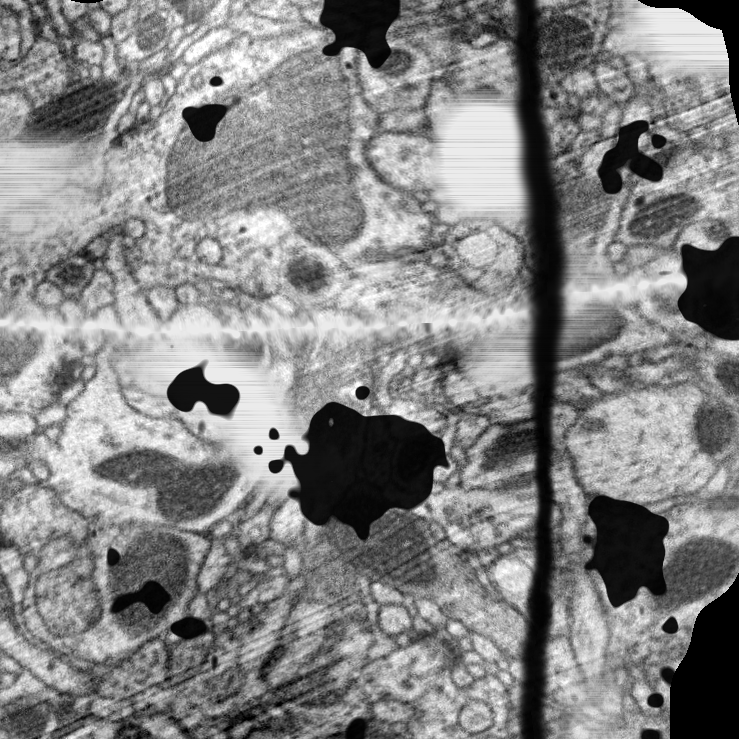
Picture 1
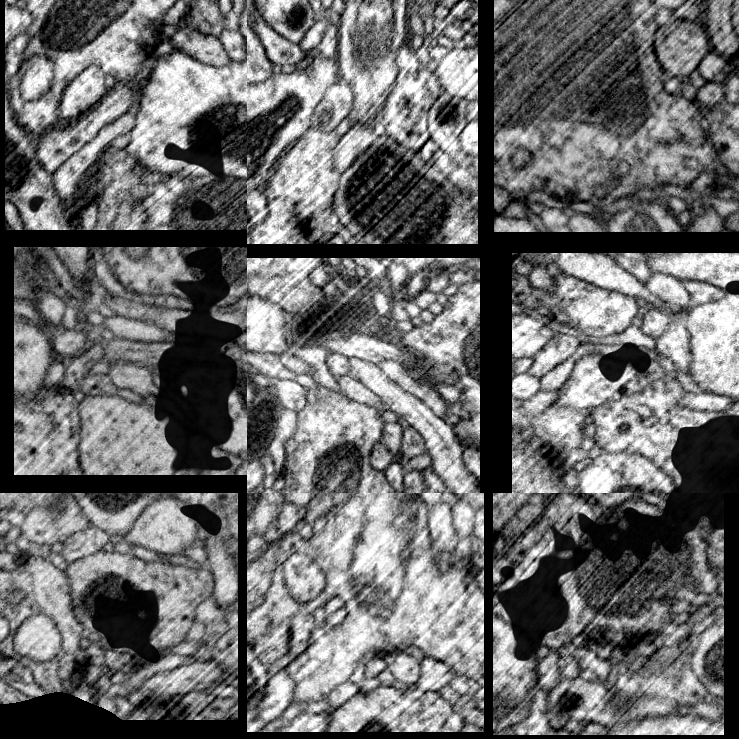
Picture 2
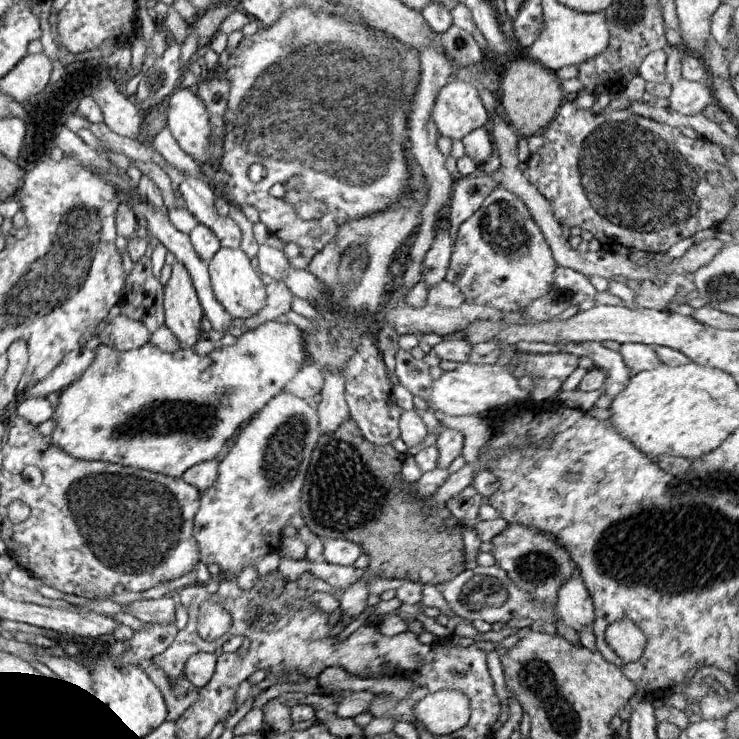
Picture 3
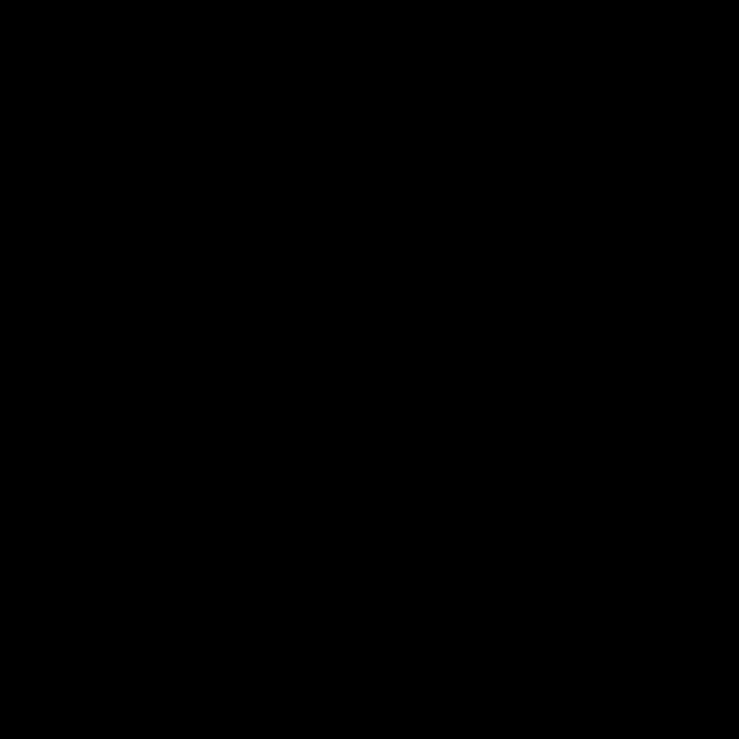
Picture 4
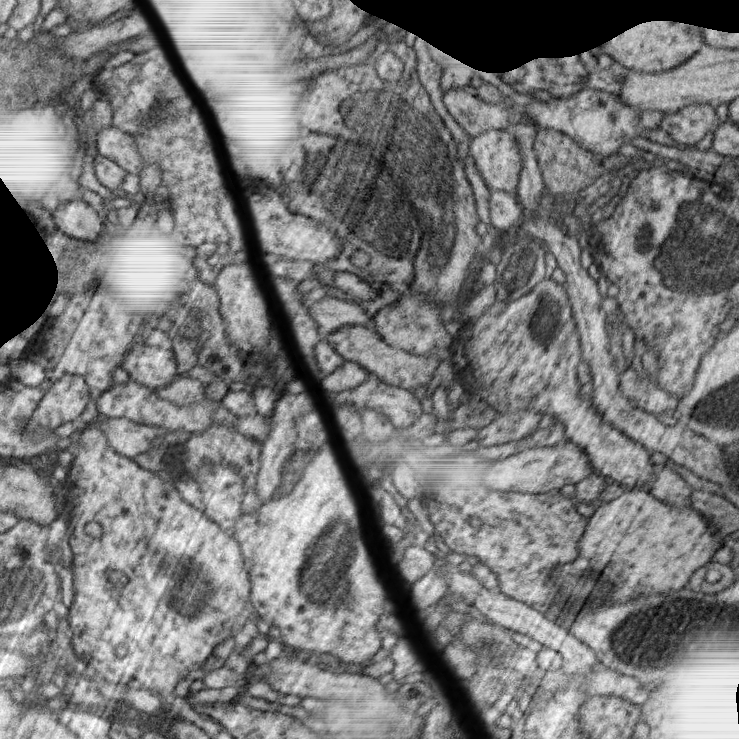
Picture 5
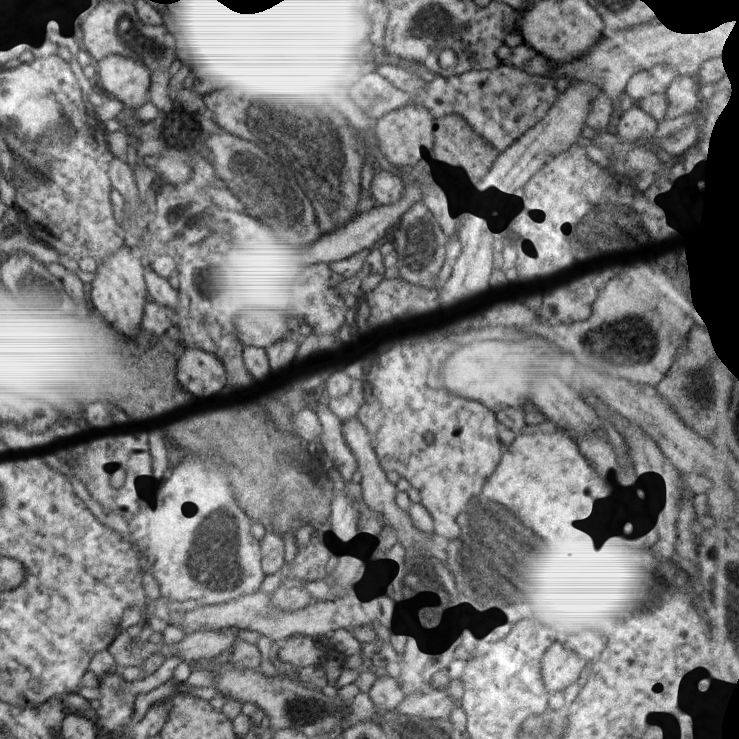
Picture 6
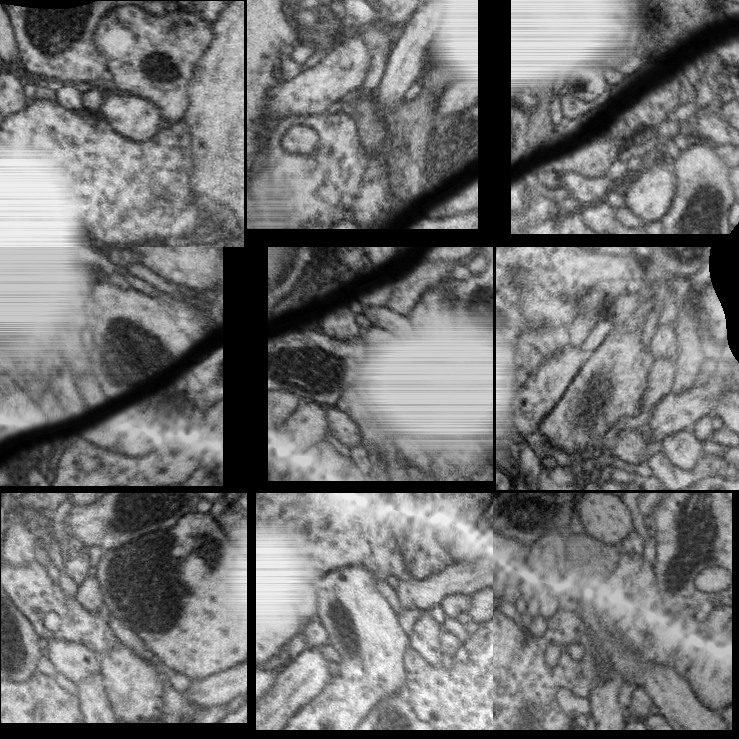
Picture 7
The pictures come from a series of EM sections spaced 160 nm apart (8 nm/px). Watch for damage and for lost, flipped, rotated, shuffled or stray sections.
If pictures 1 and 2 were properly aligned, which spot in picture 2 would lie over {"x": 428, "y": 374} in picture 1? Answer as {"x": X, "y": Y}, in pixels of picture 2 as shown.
{"x": 442, "y": 23}

